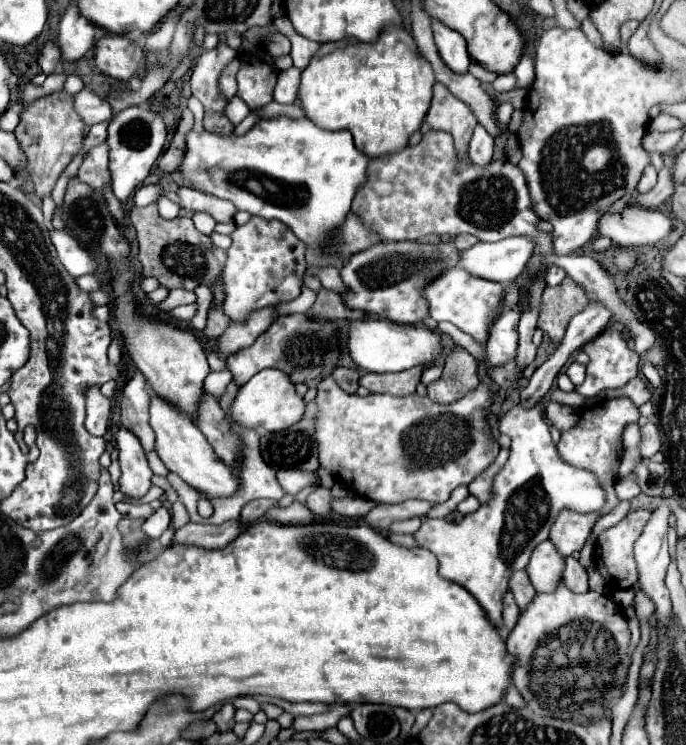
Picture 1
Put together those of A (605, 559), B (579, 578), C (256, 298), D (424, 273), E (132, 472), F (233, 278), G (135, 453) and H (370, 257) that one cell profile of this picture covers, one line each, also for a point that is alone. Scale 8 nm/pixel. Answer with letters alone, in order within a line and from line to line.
A
B
C F
D H
E G

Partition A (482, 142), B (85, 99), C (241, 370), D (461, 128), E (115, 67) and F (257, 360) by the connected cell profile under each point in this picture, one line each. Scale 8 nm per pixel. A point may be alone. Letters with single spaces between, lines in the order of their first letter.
A
B
C F
D
E

